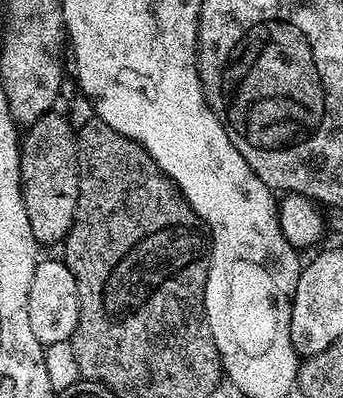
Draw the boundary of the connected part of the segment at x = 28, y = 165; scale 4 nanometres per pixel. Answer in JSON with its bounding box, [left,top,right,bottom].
[19,111,79,246]

